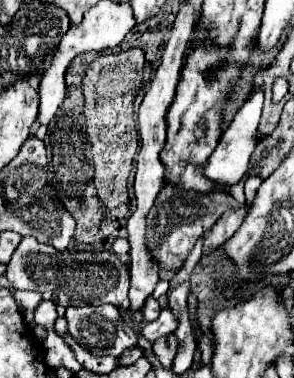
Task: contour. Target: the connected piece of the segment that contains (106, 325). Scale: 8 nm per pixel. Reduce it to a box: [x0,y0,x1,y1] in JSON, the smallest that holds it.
[66,303,136,357]

